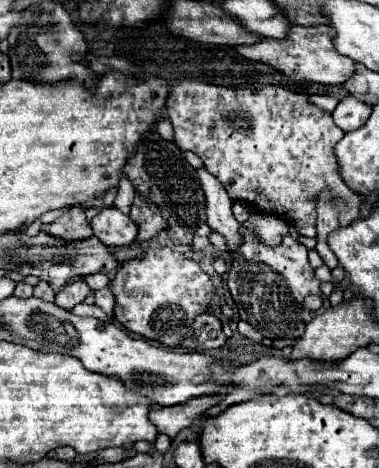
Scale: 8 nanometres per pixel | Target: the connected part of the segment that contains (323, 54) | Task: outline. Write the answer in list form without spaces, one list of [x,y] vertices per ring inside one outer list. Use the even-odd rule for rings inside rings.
[[[327,24],[319,26],[289,26],[287,36],[283,40],[263,38],[251,46],[235,46],[235,50],[255,62],[269,64],[283,72],[285,76],[297,80],[297,82],[317,82],[317,84],[343,84],[355,70],[355,62],[351,58],[341,56],[333,44],[331,44],[333,30]]]

